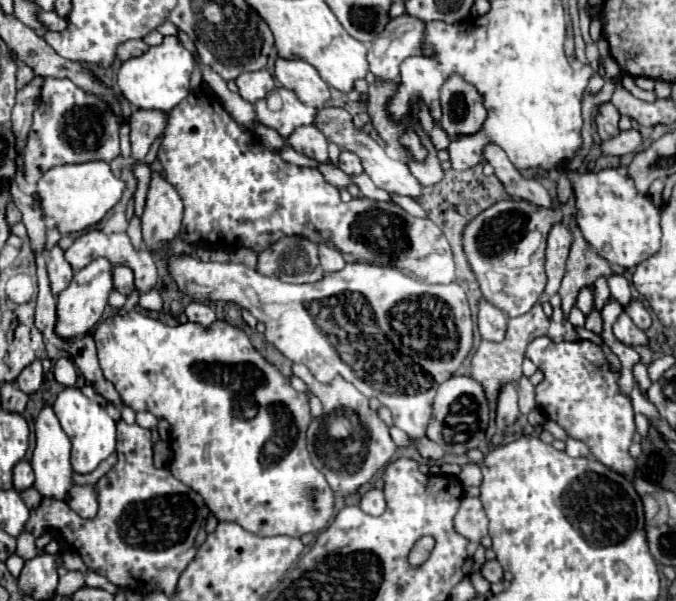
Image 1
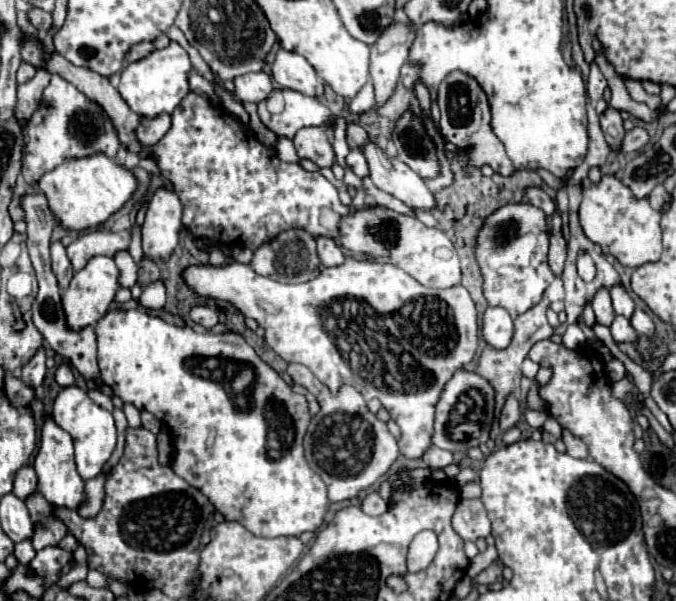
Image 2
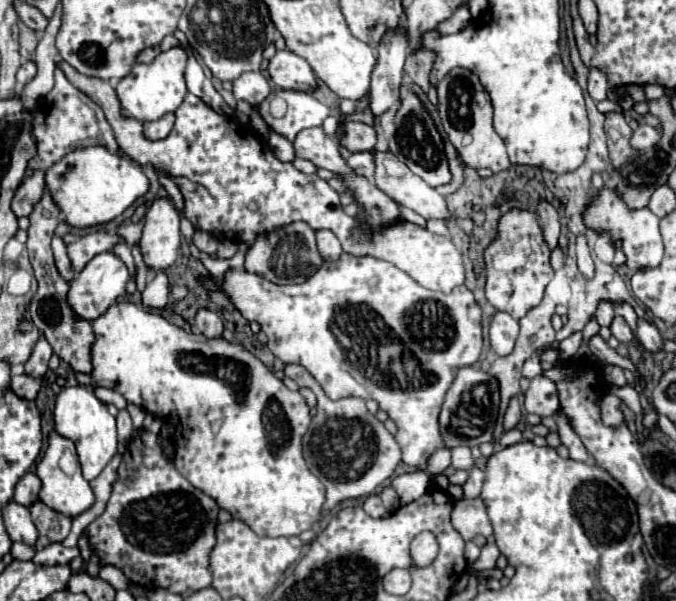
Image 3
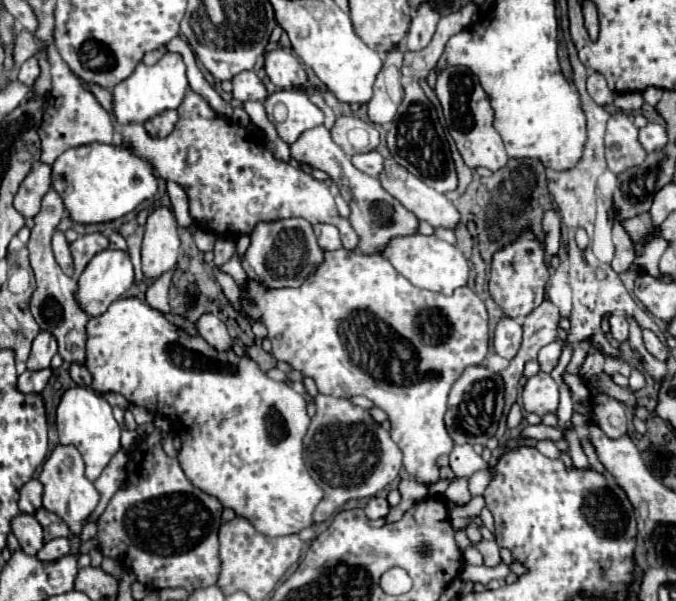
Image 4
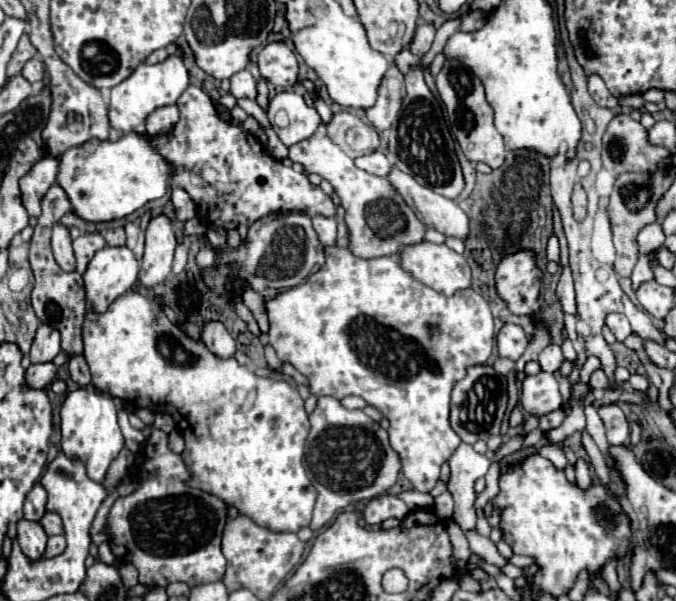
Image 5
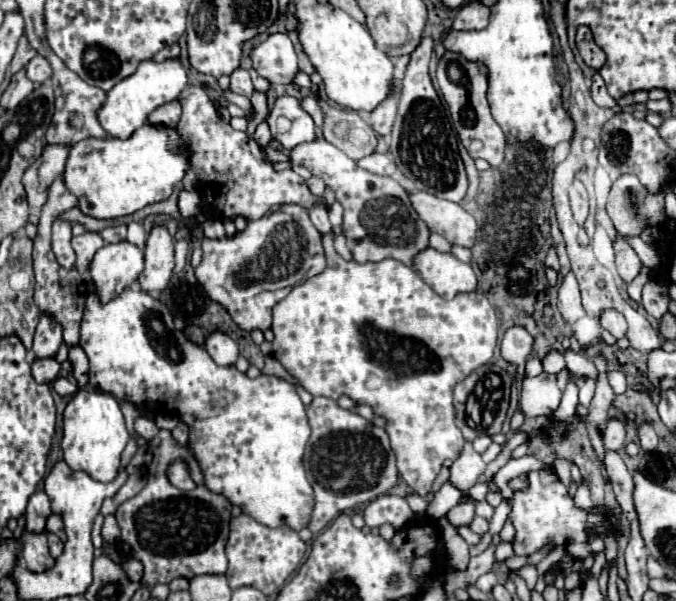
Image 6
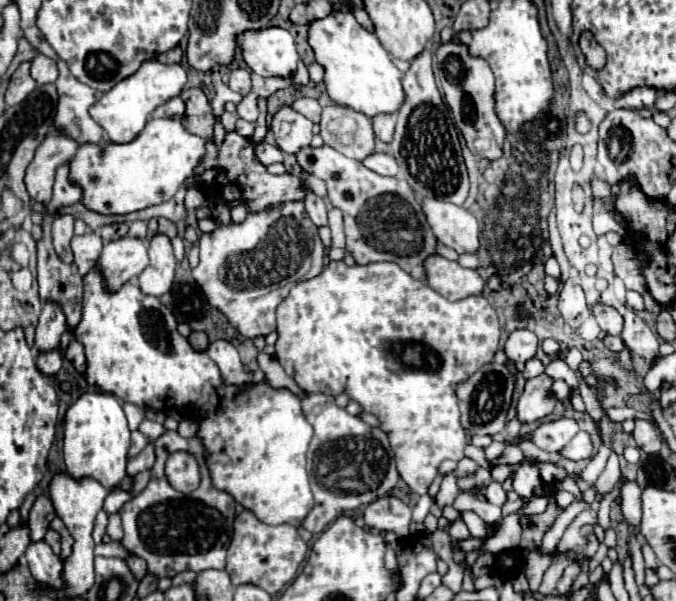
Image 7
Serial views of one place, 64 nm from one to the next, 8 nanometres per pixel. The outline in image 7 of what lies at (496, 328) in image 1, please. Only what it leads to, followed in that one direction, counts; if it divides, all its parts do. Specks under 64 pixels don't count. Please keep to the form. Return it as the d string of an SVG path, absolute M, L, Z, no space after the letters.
M514 330L510 332L508 340L506 340L506 346L504 346L504 354L508 356L510 362L514 364L524 364L526 360L534 358L536 354L536 348L538 348L538 338L534 332L530 330Z

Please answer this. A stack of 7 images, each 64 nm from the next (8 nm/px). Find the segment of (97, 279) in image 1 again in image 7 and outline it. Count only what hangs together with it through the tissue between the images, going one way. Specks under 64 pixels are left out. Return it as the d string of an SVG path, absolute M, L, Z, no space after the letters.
M124 236L108 242L98 258L98 268L110 294L118 292L122 284L136 278L148 266L148 248L144 240Z

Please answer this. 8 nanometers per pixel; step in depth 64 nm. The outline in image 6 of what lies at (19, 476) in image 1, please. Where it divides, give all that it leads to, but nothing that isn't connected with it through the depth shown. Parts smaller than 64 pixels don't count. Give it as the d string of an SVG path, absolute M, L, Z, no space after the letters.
M36 490L26 506L26 528L30 532L44 532L46 518L52 514L50 500L44 494L44 490Z

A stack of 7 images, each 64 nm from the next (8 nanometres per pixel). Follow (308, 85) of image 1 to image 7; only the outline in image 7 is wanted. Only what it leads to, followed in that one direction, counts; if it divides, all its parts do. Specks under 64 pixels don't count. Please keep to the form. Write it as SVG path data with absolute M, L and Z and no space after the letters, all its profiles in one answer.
M272 26L260 32L244 32L240 36L244 60L258 76L290 78L298 64L294 38L288 30Z

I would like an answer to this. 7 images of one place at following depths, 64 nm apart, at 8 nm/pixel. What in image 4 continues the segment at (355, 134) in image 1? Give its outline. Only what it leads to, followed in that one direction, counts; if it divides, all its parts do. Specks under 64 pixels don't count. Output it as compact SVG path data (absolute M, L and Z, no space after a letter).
M392 156L384 158L384 170L380 172L380 184L382 188L392 194L404 208L408 208L416 218L426 220L430 226L444 226L444 228L456 228L456 224L460 222L460 214L456 212L454 204L440 192L436 192L434 188L426 186L420 178L412 176L404 166L396 164L396 160L392 160Z

